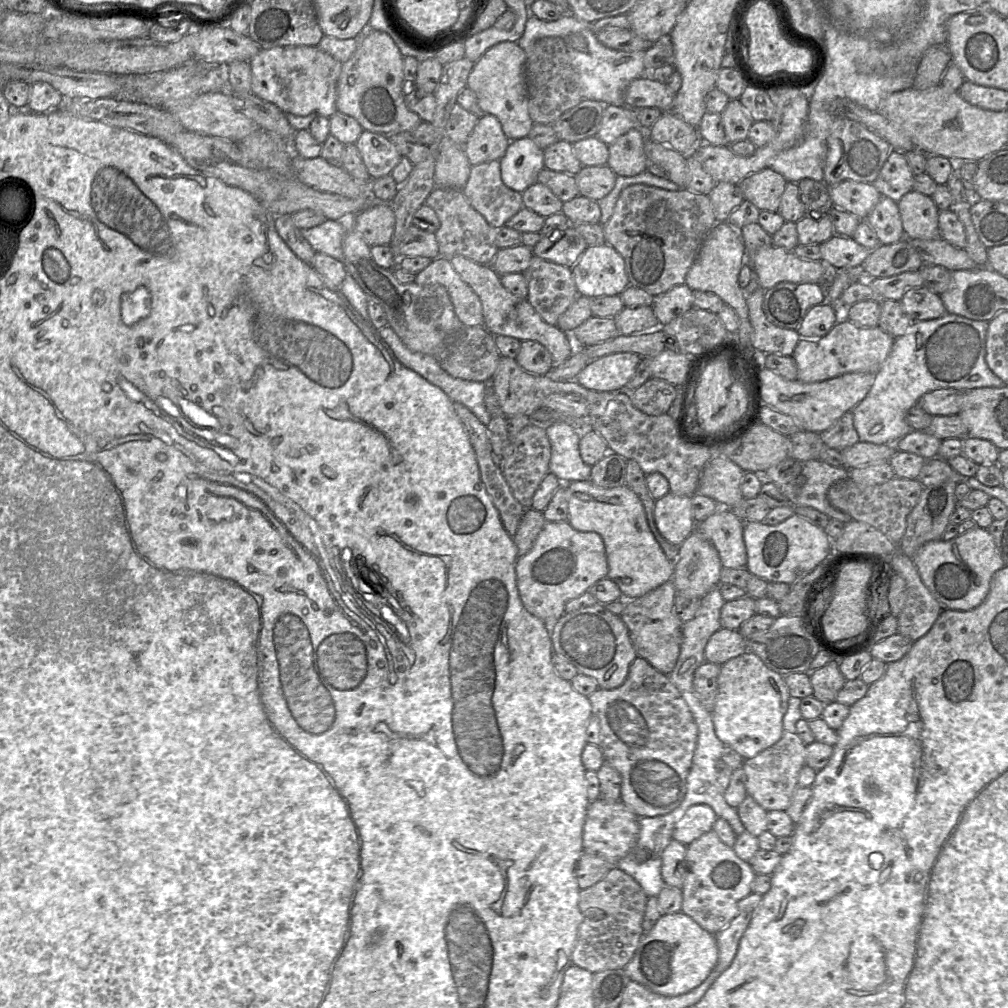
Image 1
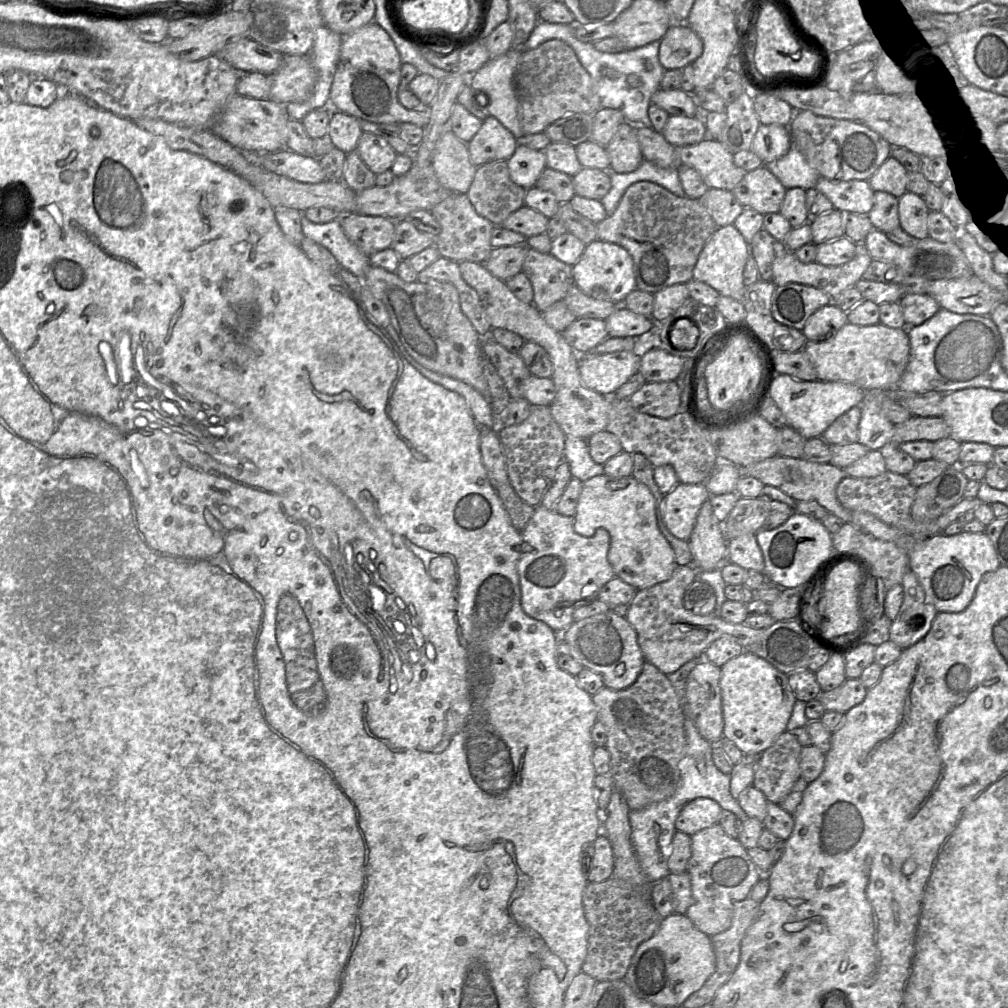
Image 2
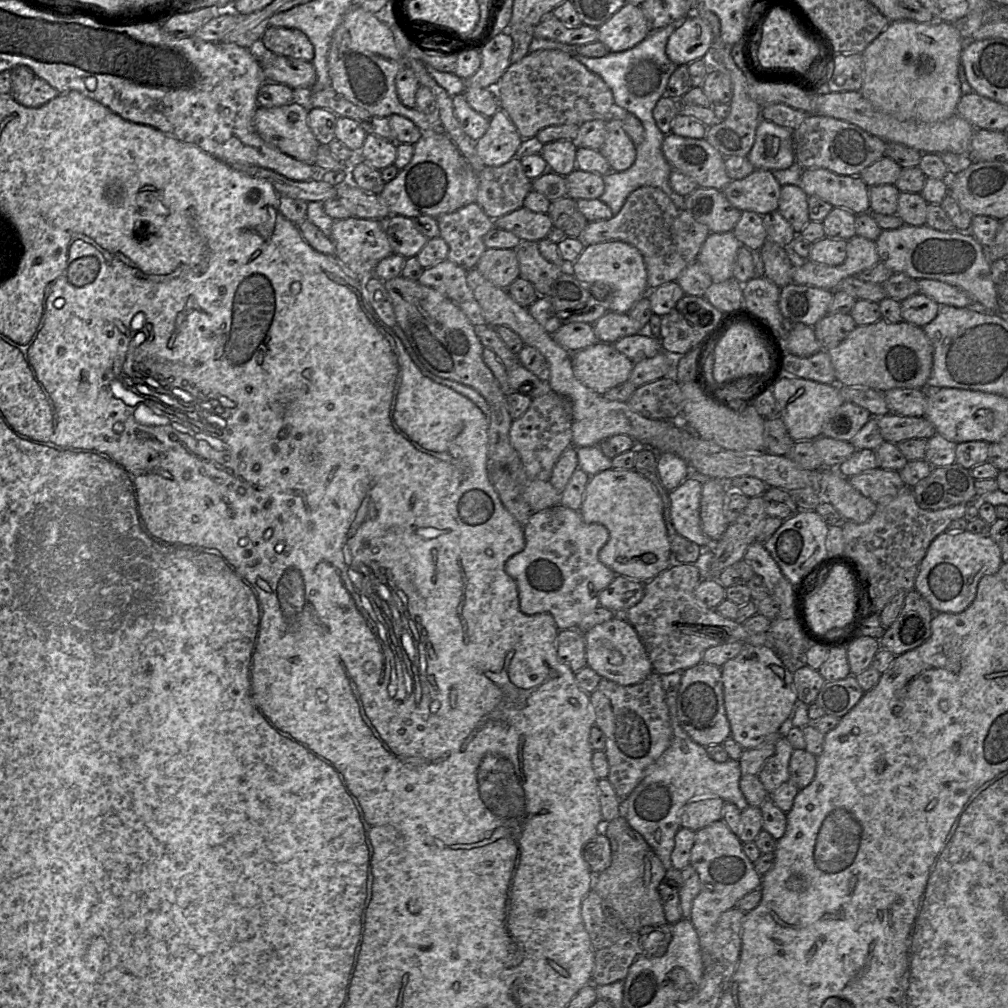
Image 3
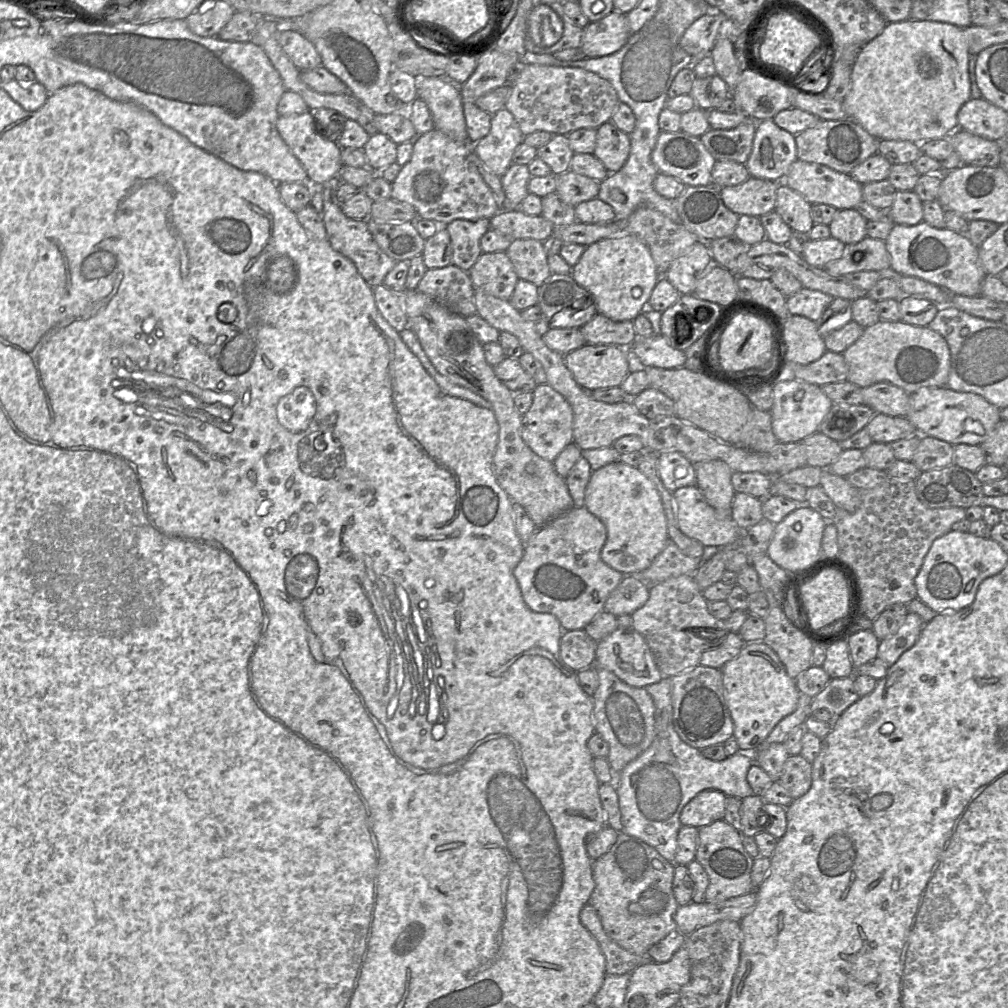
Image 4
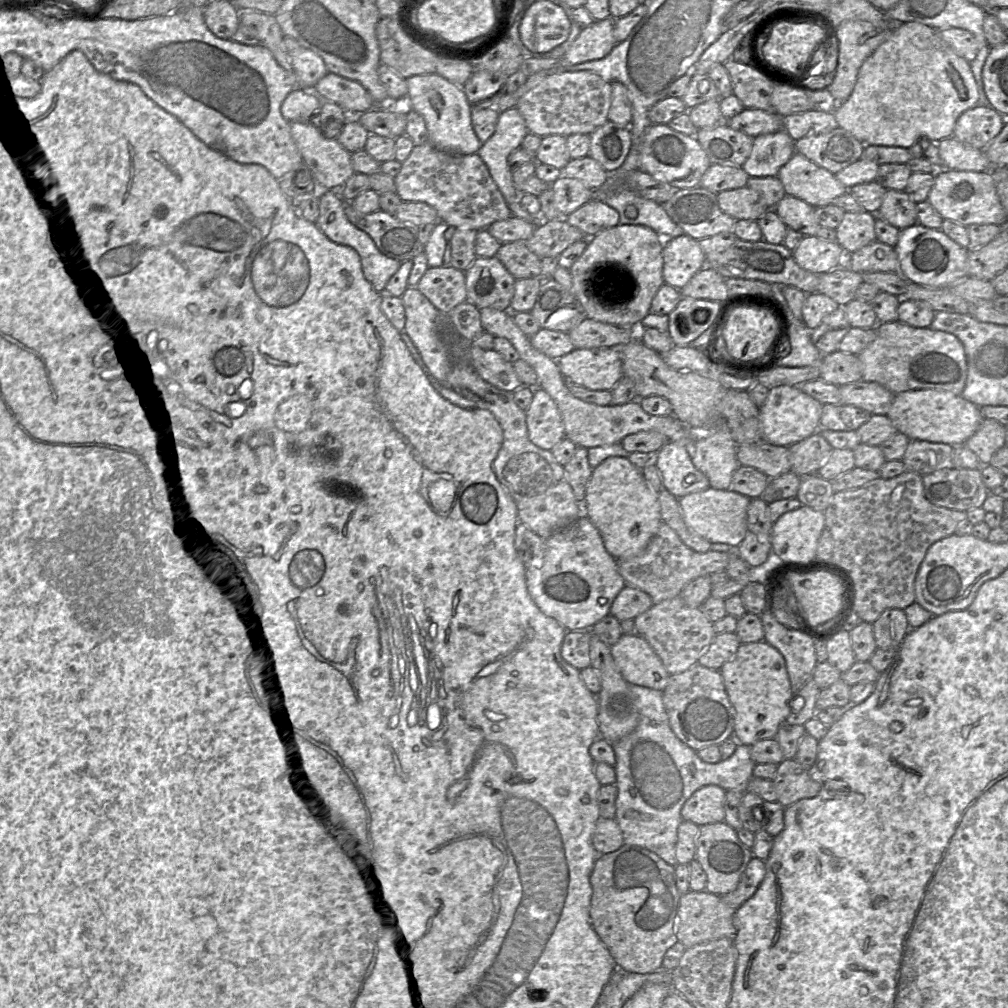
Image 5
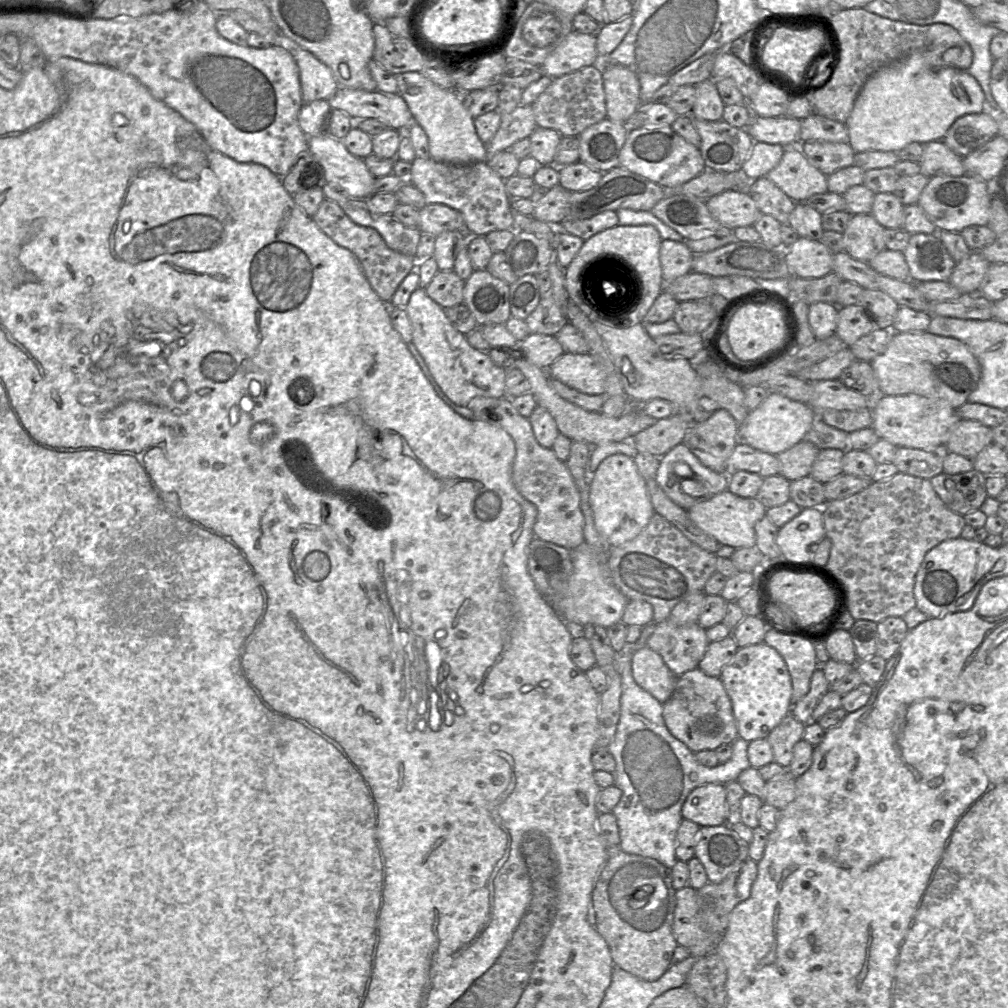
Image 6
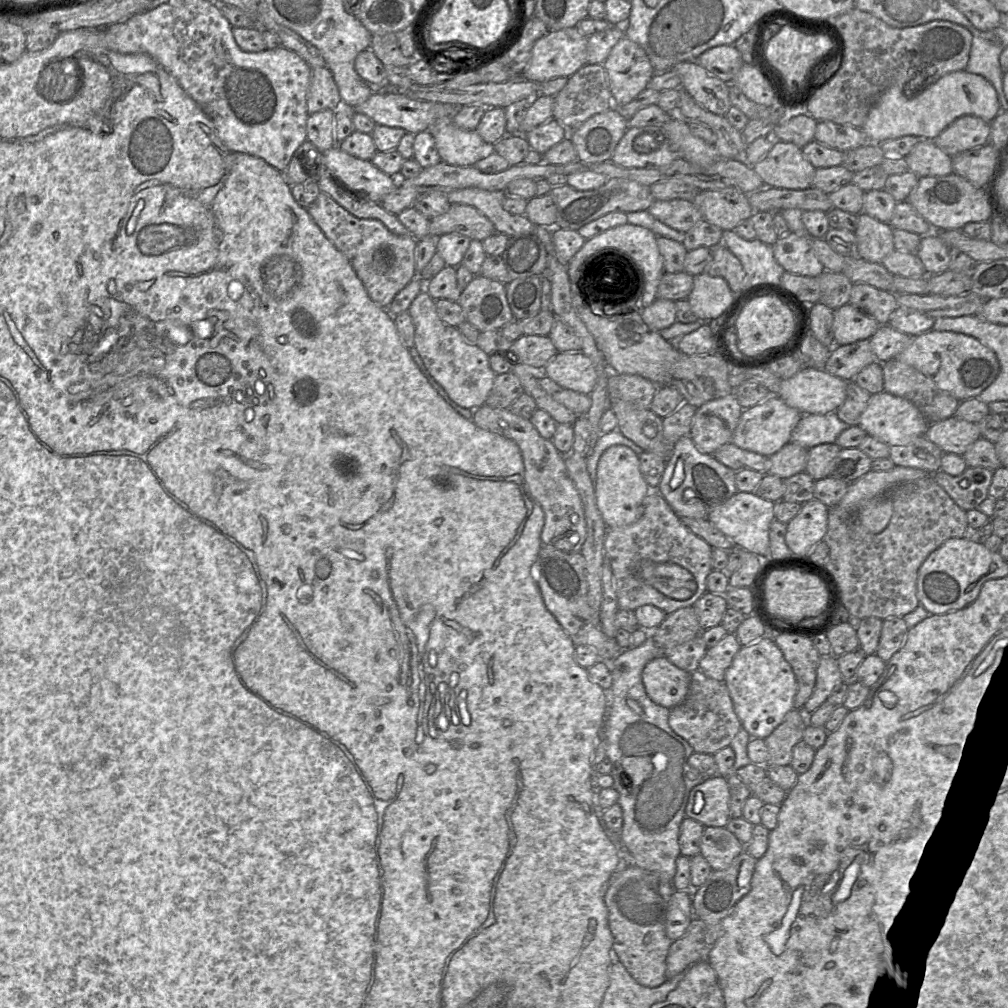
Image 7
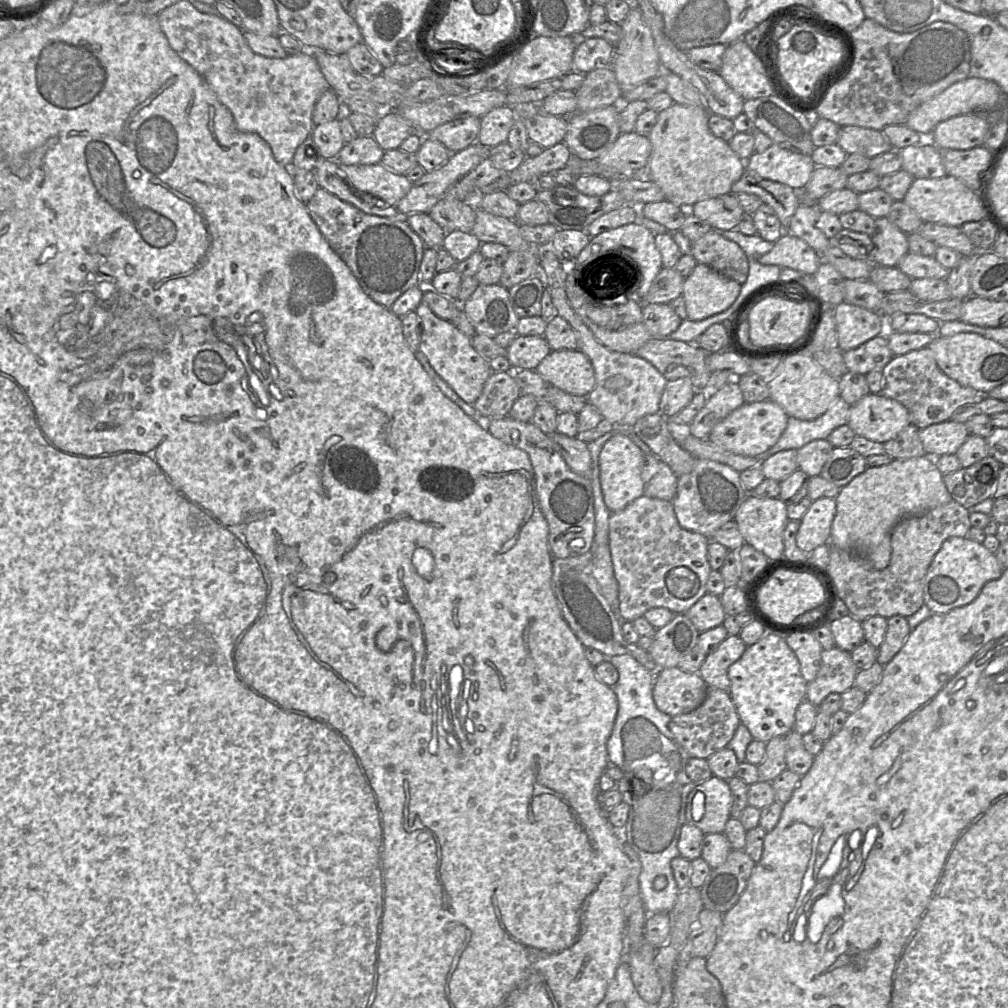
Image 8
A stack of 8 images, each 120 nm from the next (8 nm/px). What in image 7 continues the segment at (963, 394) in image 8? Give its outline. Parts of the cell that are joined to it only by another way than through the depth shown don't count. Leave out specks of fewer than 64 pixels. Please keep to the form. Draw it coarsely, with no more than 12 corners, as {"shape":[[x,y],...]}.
{"shape":[[882,363],[884,391],[912,402],[931,424],[960,401],[917,369]]}

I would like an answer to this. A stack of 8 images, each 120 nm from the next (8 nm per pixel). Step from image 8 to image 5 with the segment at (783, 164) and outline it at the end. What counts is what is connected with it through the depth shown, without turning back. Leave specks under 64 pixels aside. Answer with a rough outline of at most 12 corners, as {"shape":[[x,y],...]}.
{"shape":[[798,152],[777,177],[786,194],[813,207],[849,190]]}

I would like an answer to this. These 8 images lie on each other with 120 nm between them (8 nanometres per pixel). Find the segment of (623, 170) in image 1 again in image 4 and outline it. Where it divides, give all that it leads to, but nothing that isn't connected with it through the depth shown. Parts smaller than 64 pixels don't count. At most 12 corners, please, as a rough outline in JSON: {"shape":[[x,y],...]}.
{"shape":[[612,121],[597,129],[594,155],[609,173],[630,154],[630,135]]}

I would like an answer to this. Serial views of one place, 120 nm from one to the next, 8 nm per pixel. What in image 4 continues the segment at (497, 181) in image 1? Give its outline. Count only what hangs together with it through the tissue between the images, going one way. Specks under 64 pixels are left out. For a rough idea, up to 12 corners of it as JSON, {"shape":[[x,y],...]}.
{"shape":[[511,164],[501,177],[503,210],[520,209],[529,194],[527,165]]}

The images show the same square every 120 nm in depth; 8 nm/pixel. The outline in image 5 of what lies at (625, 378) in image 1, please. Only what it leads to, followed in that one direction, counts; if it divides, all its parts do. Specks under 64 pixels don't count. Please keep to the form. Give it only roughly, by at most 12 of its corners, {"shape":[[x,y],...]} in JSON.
{"shape":[[575,348],[557,360],[567,381],[612,391],[617,348]]}

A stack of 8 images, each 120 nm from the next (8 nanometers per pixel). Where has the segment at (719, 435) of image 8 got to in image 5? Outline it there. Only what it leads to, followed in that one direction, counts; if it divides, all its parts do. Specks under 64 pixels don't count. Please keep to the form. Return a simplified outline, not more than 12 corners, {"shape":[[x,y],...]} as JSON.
{"shape":[[796,386],[770,389],[762,441],[790,447],[820,429],[823,404]]}

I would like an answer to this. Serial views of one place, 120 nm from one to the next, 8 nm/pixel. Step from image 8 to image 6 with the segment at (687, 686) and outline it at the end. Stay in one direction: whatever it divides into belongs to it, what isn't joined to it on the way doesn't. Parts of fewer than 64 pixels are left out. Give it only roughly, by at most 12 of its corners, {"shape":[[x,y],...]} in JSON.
{"shape":[[648,646],[631,660],[635,682],[661,703],[677,677]]}

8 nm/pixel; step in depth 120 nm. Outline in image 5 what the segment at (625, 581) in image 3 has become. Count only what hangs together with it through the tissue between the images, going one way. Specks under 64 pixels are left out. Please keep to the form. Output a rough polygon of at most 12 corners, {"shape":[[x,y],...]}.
{"shape":[[625,585],[610,606],[620,622],[653,605],[644,591]]}

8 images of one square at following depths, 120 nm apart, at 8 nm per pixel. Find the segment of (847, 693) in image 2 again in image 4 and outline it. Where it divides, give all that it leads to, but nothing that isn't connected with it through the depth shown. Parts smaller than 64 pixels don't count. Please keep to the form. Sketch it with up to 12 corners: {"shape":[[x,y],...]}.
{"shape":[[853,677],[834,678],[811,711],[839,716],[860,698]]}

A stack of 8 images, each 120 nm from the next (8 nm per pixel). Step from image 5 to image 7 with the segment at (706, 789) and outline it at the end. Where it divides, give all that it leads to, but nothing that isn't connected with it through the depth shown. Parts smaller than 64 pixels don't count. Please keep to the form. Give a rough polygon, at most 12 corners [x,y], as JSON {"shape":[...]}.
{"shape":[[727,778],[695,786],[686,816],[704,827],[730,821]]}

